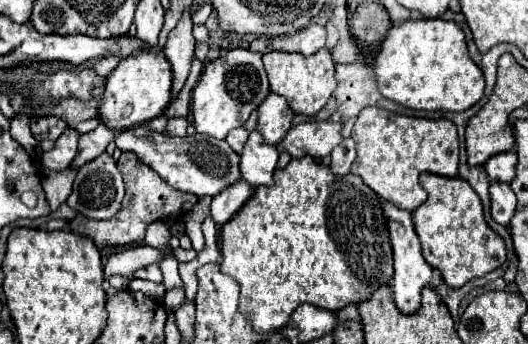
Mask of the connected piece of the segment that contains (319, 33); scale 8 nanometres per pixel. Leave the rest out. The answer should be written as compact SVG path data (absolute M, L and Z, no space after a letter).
M310 25L306 29L300 29L296 35L288 37L258 37L250 43L250 49L256 53L268 53L268 51L288 51L288 53L302 53L302 55L314 55L324 47L326 31L322 25Z

